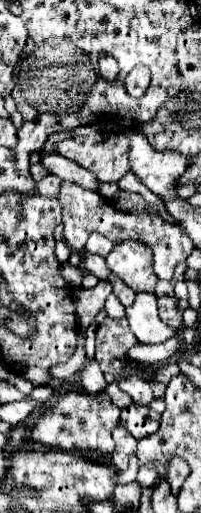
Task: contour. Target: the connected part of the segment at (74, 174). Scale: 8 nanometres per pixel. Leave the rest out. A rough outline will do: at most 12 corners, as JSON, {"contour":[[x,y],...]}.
{"contour":[[59,154],[41,162],[61,180],[99,192],[97,176]]}

